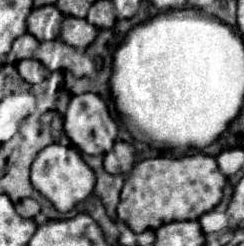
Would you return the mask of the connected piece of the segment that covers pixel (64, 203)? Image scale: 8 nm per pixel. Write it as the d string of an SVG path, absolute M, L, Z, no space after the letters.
M50 145L46 149L42 149L38 153L38 157L32 163L32 173L30 173L30 181L34 185L34 189L38 189L60 213L68 213L76 207L76 203L84 201L96 183L94 171L84 163L82 155L76 149L50 149Z

